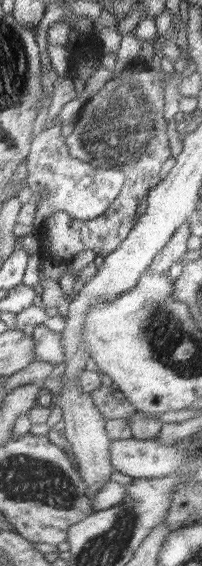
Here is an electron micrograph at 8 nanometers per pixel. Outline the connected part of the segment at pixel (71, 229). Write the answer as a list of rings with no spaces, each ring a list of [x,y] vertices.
[[[142,60],[115,72],[113,77],[92,97],[86,105],[77,111],[76,125],[74,131],[67,137],[69,151],[74,158],[83,160],[96,168],[121,169],[127,173],[127,181],[123,186],[122,193],[112,206],[94,220],[78,220],[71,214],[58,211],[51,214],[45,220],[47,238],[49,245],[41,251],[45,257],[59,256],[71,260],[76,254],[84,250],[93,250],[97,256],[106,258],[110,256],[126,240],[126,236],[136,226],[138,220],[138,208],[142,200],[149,196],[152,188],[156,188],[161,180],[164,180],[164,164],[168,164],[168,158],[172,156],[172,140],[168,140],[168,100],[164,100],[164,91],[161,86],[161,78],[164,72],[158,72],[152,68],[152,64],[145,64]]]

